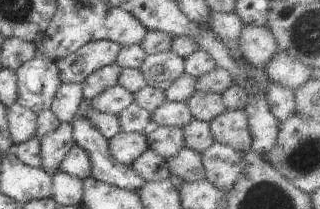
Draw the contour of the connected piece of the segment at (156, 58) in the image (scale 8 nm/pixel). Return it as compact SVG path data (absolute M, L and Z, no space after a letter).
M171 49L150 54L144 58L139 69L148 86L161 89L163 92L184 74L184 61Z

